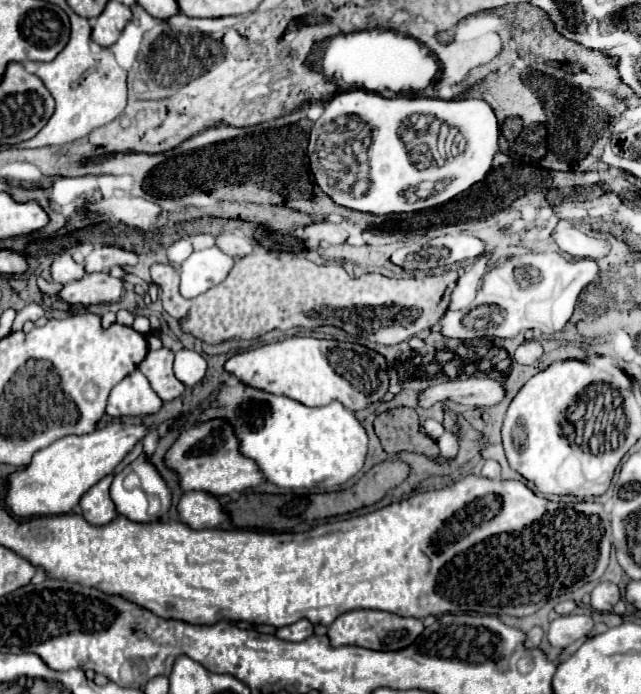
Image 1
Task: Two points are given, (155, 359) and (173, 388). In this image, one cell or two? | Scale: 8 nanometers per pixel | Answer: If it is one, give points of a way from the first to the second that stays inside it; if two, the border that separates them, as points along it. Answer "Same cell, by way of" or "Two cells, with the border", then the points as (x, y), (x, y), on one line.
Same cell, by way of (161, 382)

